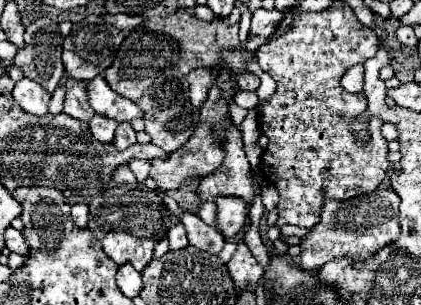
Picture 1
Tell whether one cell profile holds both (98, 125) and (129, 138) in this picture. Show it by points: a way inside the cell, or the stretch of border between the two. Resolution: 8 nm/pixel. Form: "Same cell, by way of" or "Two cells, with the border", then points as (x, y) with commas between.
Two cells, with the border (112, 144), (115, 136), (115, 131), (118, 127), (118, 123)

